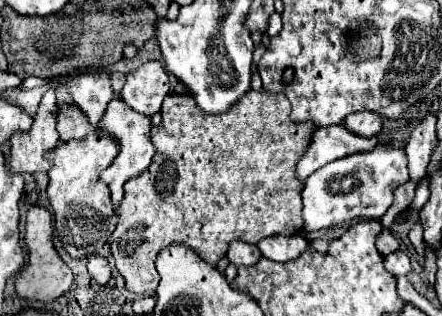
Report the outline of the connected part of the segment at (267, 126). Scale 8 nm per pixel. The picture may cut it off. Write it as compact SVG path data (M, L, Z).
M252 90L224 114L204 114L192 96L170 94L162 104L162 122L152 126L150 132L150 140L156 148L152 164L140 176L124 184L124 200L116 208L118 224L112 234L110 250L126 288L134 294L154 292L160 280L154 262L158 252L170 244L192 248L204 262L216 266L234 240L258 244L268 236L292 236L300 232L302 184L296 180L294 166L304 154L312 132L312 122L296 124L290 120L290 102L284 92L272 94Z

